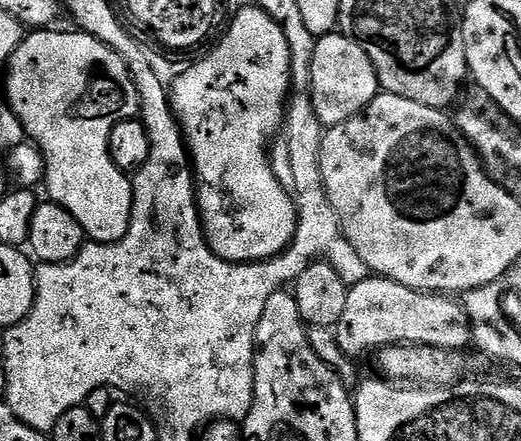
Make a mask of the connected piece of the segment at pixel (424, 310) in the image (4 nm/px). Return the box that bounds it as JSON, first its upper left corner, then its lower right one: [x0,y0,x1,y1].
[337,275,473,358]

